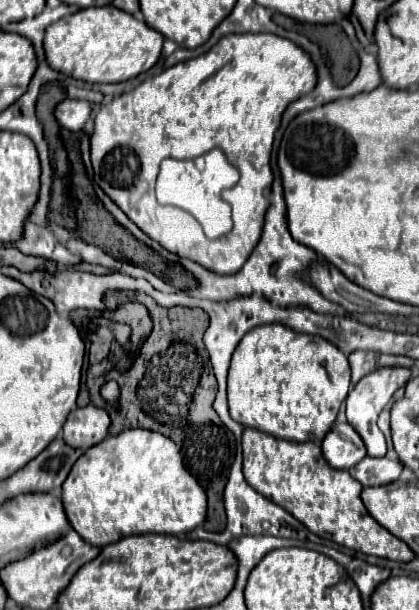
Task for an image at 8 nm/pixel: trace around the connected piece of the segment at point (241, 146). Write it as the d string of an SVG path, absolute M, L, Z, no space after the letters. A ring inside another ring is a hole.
M242 33L224 35L208 53L176 63L154 77L146 77L130 93L114 97L110 103L102 103L94 115L90 135L90 161L96 175L96 185L134 221L150 239L158 241L164 249L178 257L186 257L218 275L230 275L242 269L244 261L256 247L262 233L264 213L268 209L272 191L270 151L274 133L280 125L280 117L288 103L308 95L316 85L316 69L310 55L292 41L272 33ZM210 149L222 149L228 161L240 169L240 179L232 189L224 191L224 201L232 207L234 227L228 235L218 239L202 239L200 223L176 207L166 207L156 201L154 183L162 159L194 159Z

